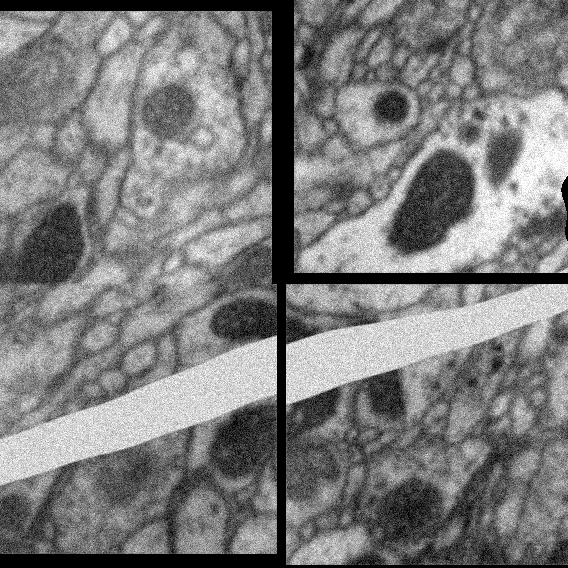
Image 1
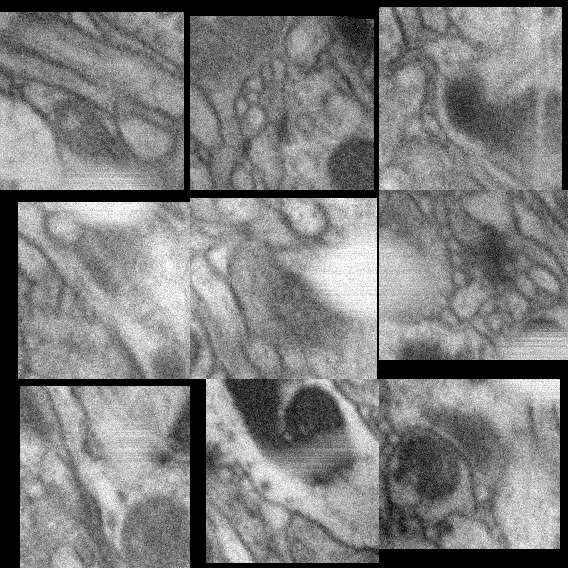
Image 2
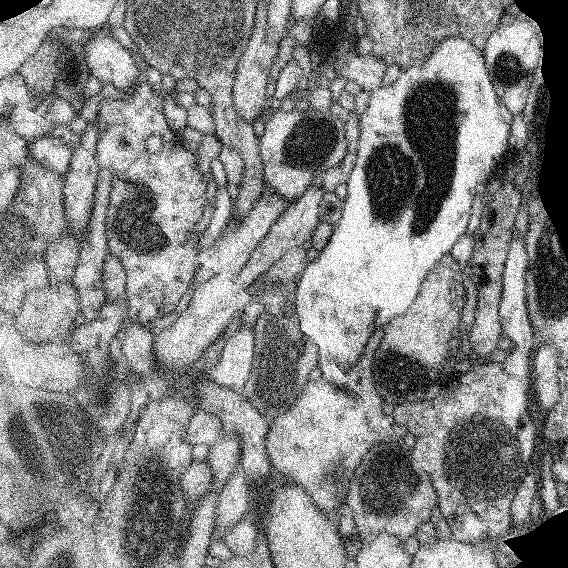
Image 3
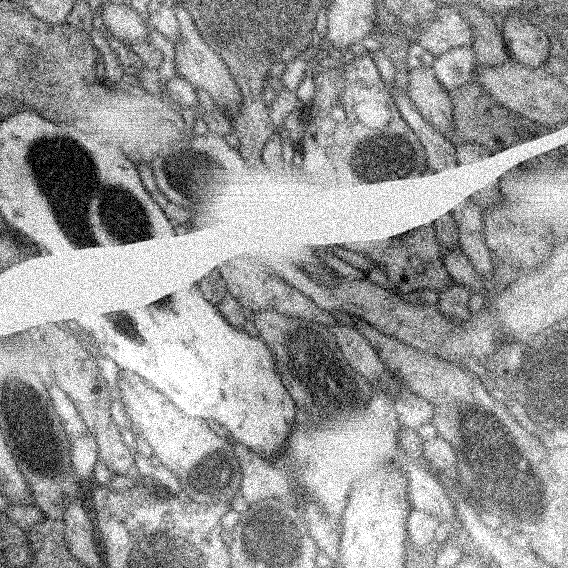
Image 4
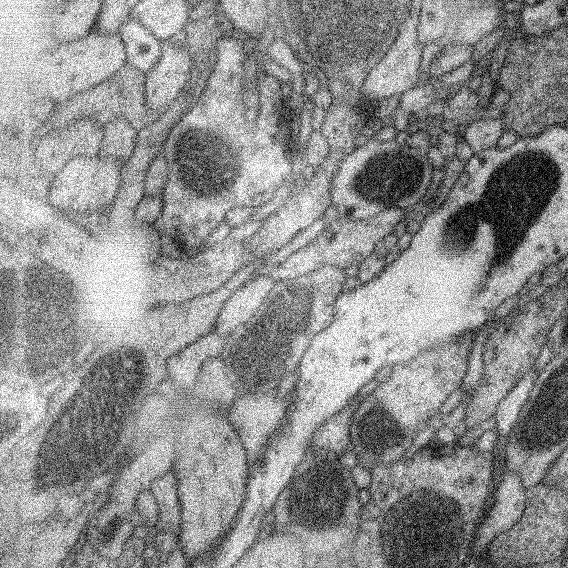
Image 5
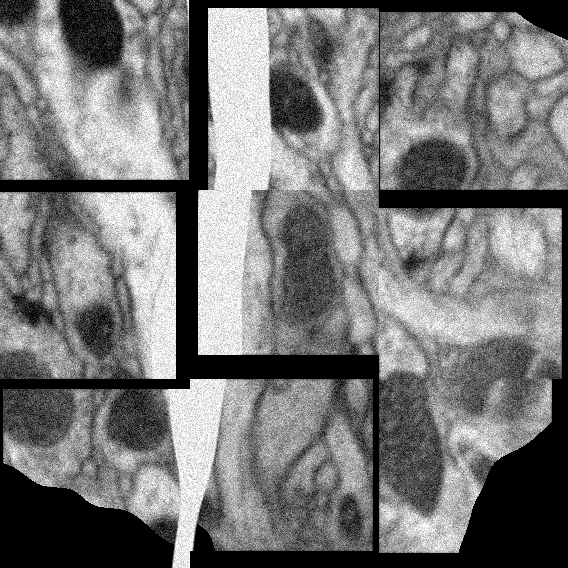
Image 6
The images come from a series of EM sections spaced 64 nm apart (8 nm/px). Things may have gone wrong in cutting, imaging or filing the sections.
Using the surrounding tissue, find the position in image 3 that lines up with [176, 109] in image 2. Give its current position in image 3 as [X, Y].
[191, 350]

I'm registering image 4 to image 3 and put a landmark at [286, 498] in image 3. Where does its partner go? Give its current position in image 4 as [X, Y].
[368, 504]

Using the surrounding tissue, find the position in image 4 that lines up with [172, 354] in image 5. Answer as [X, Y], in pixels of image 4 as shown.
[422, 400]

